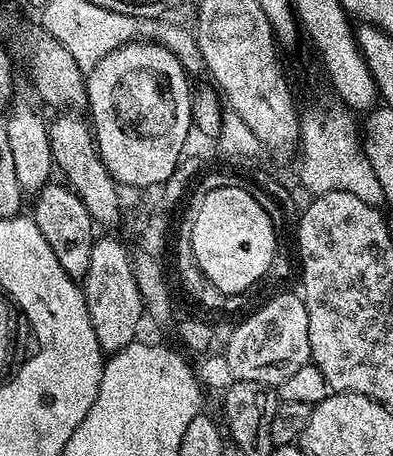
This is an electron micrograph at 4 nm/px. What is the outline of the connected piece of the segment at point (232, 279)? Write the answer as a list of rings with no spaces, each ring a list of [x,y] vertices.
[[[245,186],[212,189],[196,208],[198,212],[191,222],[192,250],[208,281],[212,281],[223,296],[230,297],[265,280],[273,253],[279,250],[280,243],[274,236],[276,224],[250,190]]]

